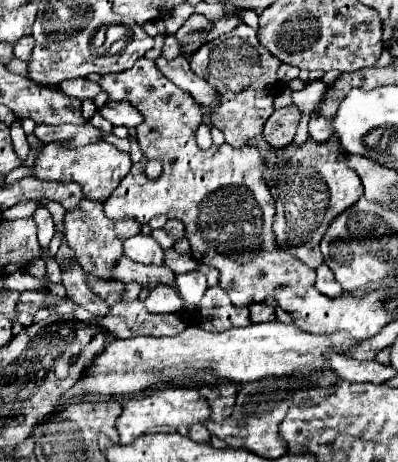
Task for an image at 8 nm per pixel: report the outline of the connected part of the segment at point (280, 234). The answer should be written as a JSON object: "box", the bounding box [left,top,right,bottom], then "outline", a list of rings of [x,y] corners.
{"box":[248,134,364,270],"outline":[[[262,134],[252,138],[248,144],[260,150],[266,164],[264,182],[276,202],[274,238],[278,248],[292,250],[298,260],[316,270],[322,264],[320,240],[324,238],[330,222],[346,208],[354,206],[354,202],[358,202],[358,198],[364,194],[358,174],[348,168],[348,162],[334,136],[326,142],[314,142],[308,138],[302,146],[290,144],[282,154],[274,150]]]}

